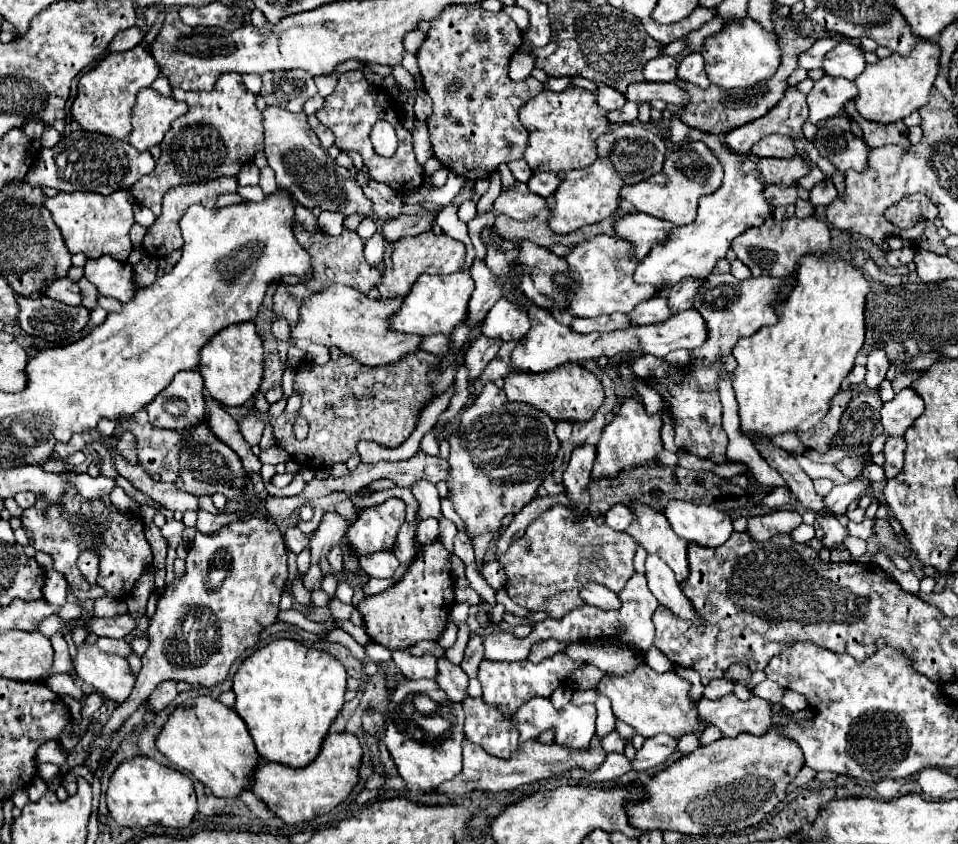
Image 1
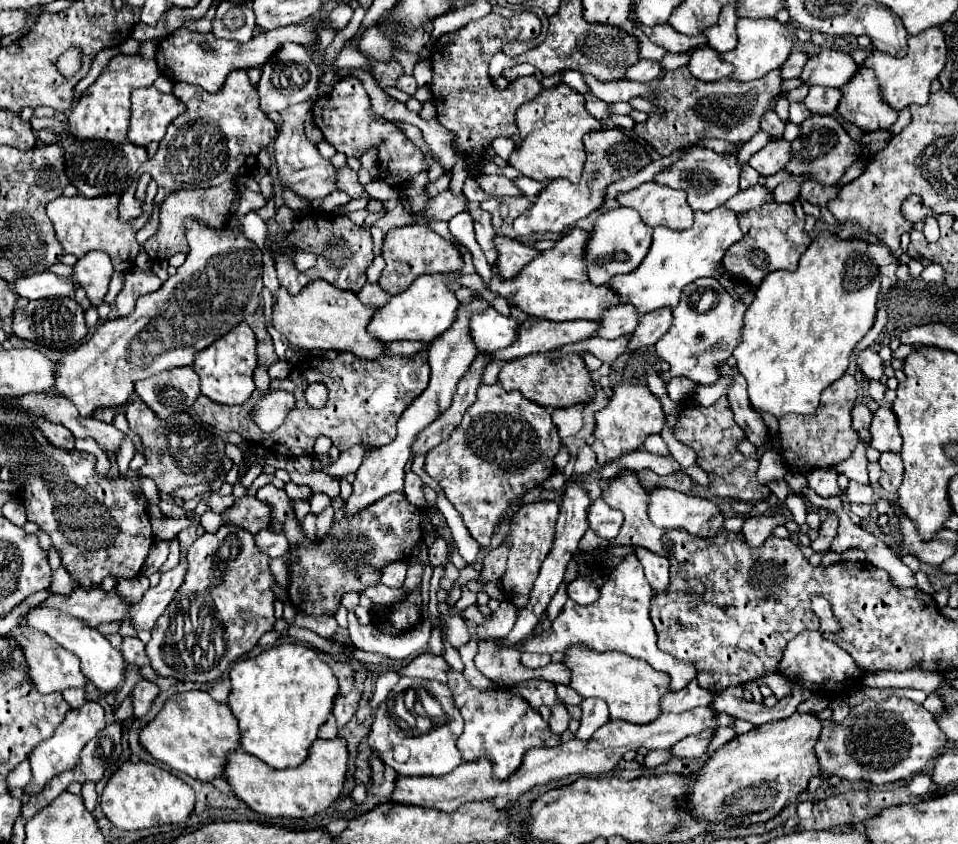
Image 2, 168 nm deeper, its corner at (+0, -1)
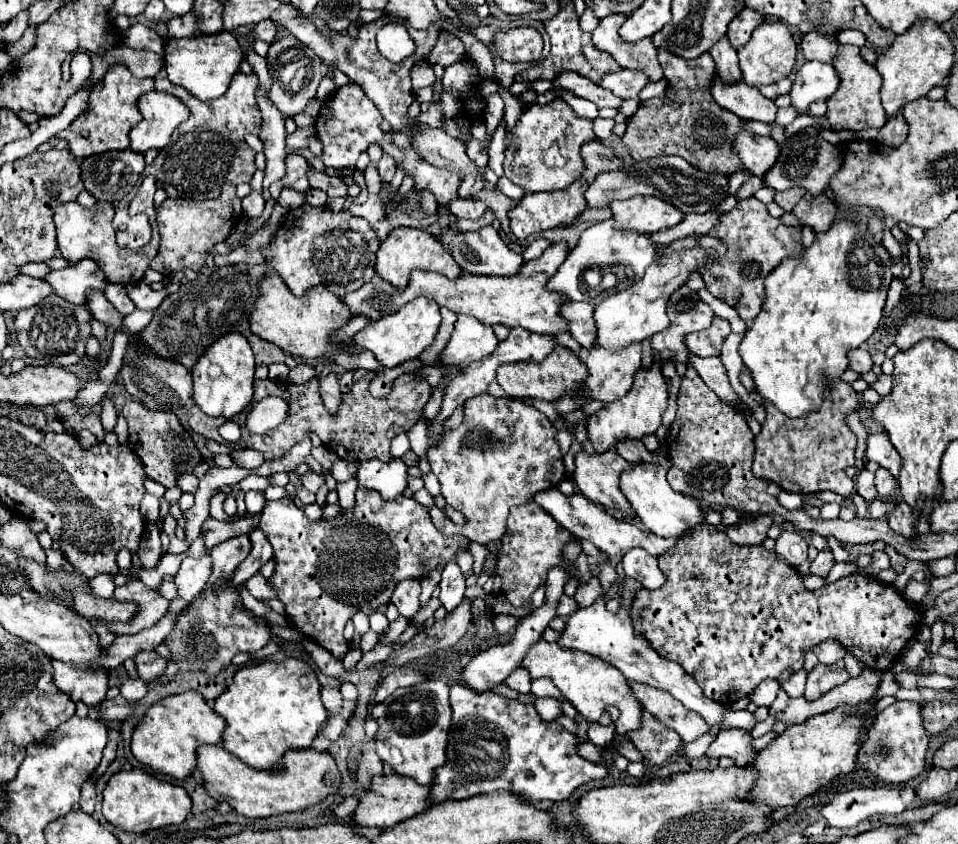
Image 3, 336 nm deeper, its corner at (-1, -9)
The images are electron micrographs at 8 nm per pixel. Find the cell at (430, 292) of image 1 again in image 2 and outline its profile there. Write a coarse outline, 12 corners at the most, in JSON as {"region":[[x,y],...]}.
{"region":[[421,275],[379,307],[381,343],[431,343],[457,305],[441,275]]}

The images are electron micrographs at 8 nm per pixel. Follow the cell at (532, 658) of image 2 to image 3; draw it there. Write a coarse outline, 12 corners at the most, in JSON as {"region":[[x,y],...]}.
{"region":[[518,667],[504,683],[518,693],[530,693],[530,673]]}

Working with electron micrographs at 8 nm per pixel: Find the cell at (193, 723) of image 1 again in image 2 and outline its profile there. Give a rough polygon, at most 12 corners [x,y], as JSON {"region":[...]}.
{"region":[[199,689],[141,729],[153,759],[199,781],[241,747],[235,715]]}

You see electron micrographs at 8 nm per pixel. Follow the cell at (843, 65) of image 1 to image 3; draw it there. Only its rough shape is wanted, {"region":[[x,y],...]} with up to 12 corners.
{"region":[[808,61],[796,73],[792,107],[828,99],[840,85],[830,63]]}

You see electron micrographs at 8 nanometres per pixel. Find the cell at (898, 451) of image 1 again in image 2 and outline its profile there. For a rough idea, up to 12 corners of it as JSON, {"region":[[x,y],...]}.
{"region":[[881,453],[879,485],[895,495],[903,479],[899,453]]}

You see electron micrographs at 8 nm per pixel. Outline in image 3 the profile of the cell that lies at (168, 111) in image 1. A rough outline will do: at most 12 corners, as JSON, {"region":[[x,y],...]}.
{"region":[[150,91],[138,99],[142,121],[130,149],[166,147],[190,117],[174,95]]}

